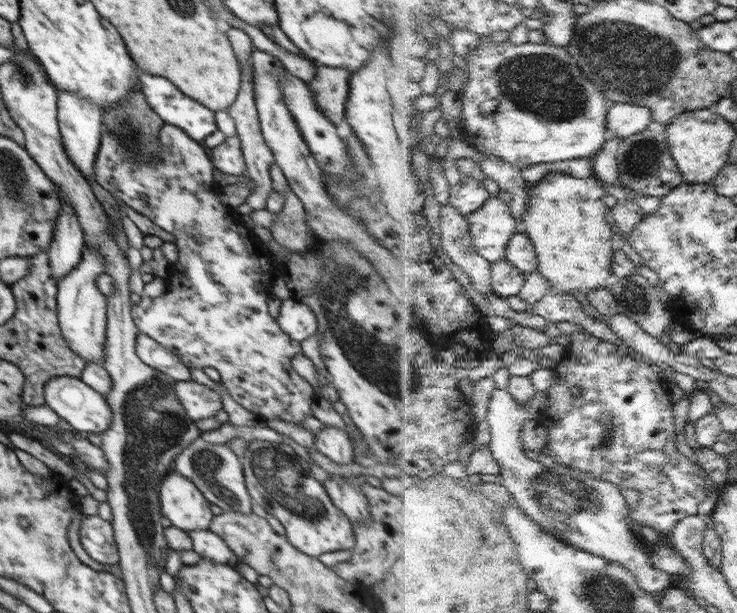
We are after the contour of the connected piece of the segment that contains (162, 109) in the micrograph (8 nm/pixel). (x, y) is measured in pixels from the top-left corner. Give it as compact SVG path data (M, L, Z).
M140 74L140 82L150 108L158 117L166 124L182 128L192 140L204 140L217 129L215 113L182 94L166 78Z

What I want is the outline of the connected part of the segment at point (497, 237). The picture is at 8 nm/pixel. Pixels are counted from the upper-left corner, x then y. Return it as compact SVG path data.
M497 194L496 196L491 196L479 211L468 216L475 246L478 248L478 252L488 258L492 264L504 261L507 258L508 247L511 245L515 233L519 232L519 222L513 213L511 204L512 201L506 203L500 200Z

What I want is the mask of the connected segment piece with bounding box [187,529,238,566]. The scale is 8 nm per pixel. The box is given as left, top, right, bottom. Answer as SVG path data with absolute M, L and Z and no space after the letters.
M209 529L187 533L191 539L191 548L203 558L203 561L230 566L237 562L237 556L230 550L224 539Z

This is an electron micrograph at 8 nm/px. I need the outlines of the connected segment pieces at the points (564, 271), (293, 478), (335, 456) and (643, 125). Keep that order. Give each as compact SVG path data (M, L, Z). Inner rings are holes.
M549 172L538 182L535 195L530 199L529 209L525 212L525 227L533 238L539 255L541 270L550 281L554 290L566 292L581 290L588 296L592 290L606 288L608 278L615 272L617 246L612 240L617 226L608 210L604 182L594 174L588 179L580 179L566 173Z
M253 440L243 459L244 482L249 496L286 529L287 539L311 557L326 552L352 549L353 524L334 506L326 489L309 473L309 468L286 444Z
M326 426L315 434L315 448L336 464L353 463L354 452L346 431Z
M618 102L609 112L608 125L611 137L626 137L644 132L654 122L654 112L650 106Z

